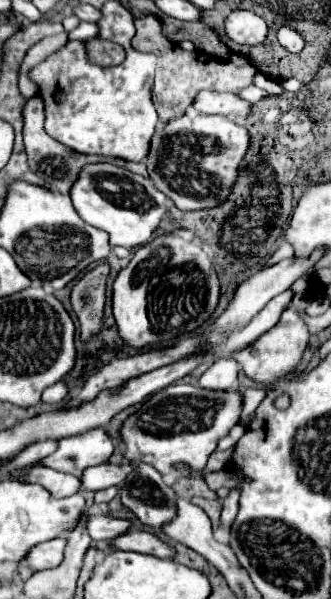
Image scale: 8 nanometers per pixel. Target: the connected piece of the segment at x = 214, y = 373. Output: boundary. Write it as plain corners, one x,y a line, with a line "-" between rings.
234,359
214,361
198,381
206,389
230,389
238,383
238,363

